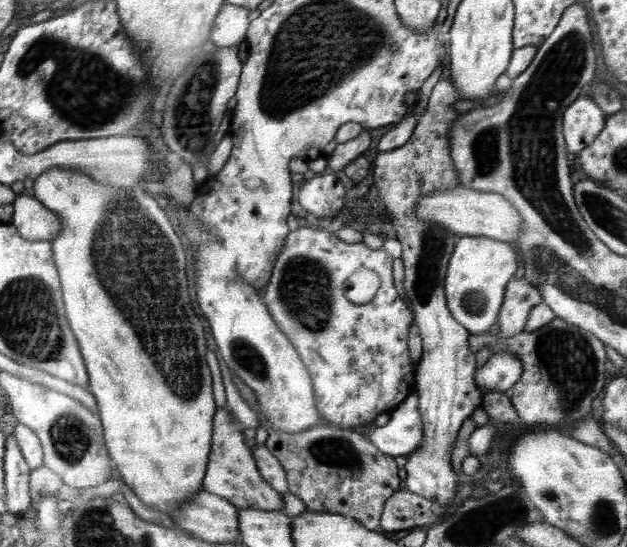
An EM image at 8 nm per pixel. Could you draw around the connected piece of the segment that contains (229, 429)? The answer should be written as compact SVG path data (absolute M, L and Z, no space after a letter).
M217 408L212 421L212 446L208 456L203 489L232 502L238 509L279 511L283 494L273 489L260 475L250 454L249 442L226 408Z

